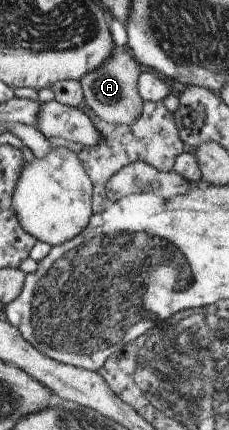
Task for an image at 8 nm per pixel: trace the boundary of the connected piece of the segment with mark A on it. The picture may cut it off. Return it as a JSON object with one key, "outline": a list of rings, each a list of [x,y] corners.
{"outline":[[[114,46],[110,58],[104,64],[100,64],[96,70],[86,72],[79,80],[87,108],[90,108],[92,113],[104,122],[116,125],[132,124],[136,120],[136,116],[140,114],[143,102],[138,96],[138,88],[136,88],[136,80],[142,69],[126,47]]]}

